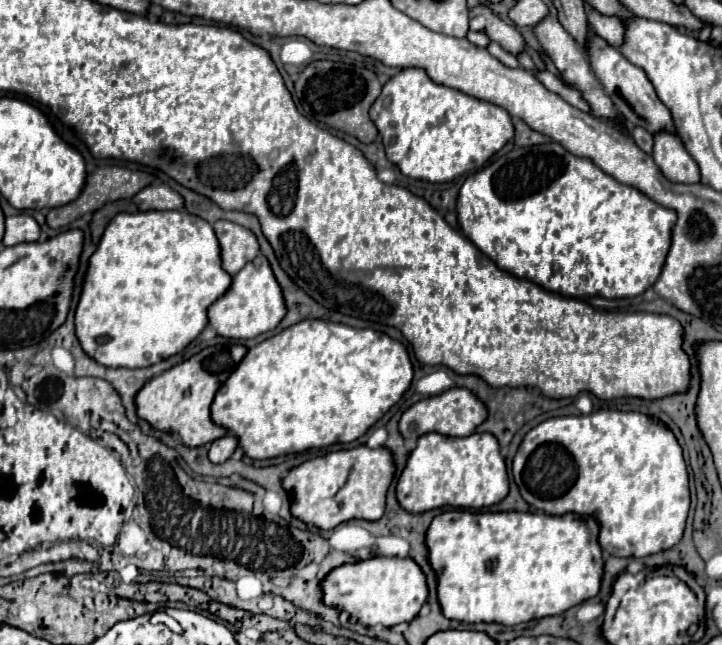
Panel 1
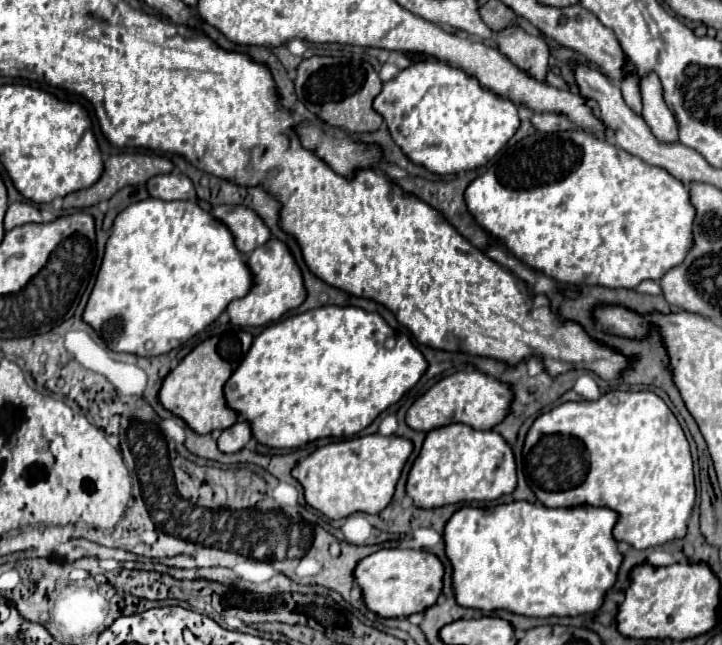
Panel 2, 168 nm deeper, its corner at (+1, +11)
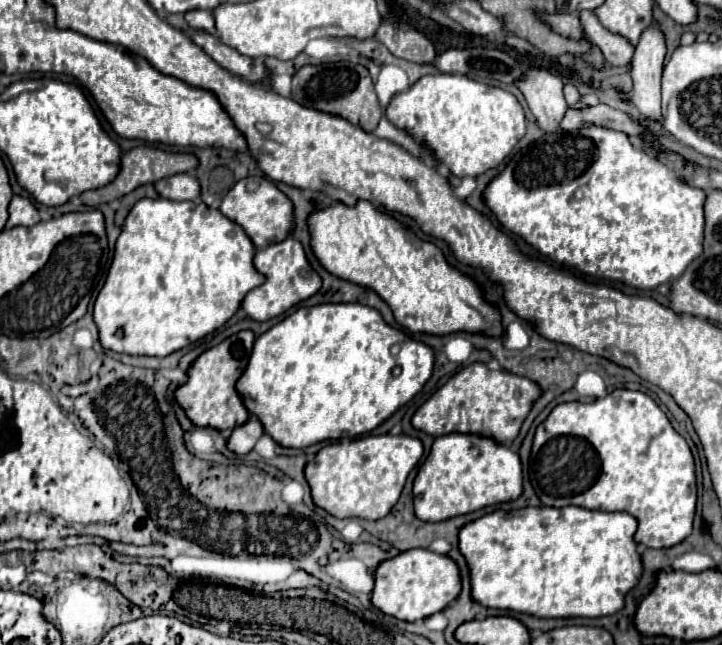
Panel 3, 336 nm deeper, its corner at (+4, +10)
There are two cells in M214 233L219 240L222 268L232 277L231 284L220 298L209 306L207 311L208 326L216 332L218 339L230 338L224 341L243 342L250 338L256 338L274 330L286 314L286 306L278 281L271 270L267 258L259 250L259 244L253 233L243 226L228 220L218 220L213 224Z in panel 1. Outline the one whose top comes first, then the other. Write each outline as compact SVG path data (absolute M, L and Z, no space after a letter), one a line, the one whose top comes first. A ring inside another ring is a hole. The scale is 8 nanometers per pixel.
M218 220L213 224L214 233L219 240L222 268L230 277L254 260L259 250L259 244L253 233L243 226L228 220Z
M258 253L258 256L256 256L254 260L245 264L245 266L237 272L236 276L232 277L229 288L226 289L226 292L224 292L220 298L209 306L207 311L208 326L218 334L218 339L224 336L224 338L230 338L224 341L230 342L243 342L250 338L256 338L256 336L260 336L264 334L264 332L274 330L282 318L284 318L285 314L286 306L281 288L271 270L270 263L262 253Z

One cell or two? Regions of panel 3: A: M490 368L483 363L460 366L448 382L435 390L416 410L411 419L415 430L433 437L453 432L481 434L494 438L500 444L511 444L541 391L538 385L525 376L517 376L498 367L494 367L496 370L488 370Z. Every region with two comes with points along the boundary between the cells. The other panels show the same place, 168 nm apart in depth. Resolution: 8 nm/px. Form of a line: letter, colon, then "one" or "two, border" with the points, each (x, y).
A: one

